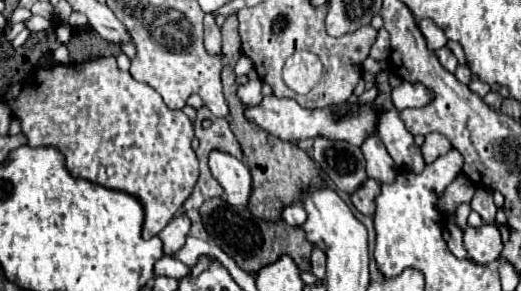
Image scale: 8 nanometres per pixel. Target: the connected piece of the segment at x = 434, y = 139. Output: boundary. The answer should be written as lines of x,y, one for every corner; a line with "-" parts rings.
428,134
426,140
424,140
424,144
422,144
422,156
424,156
426,164
430,164
430,162
434,162
436,158
444,156
450,148
452,148
452,146
450,146
448,138
444,138
442,134

